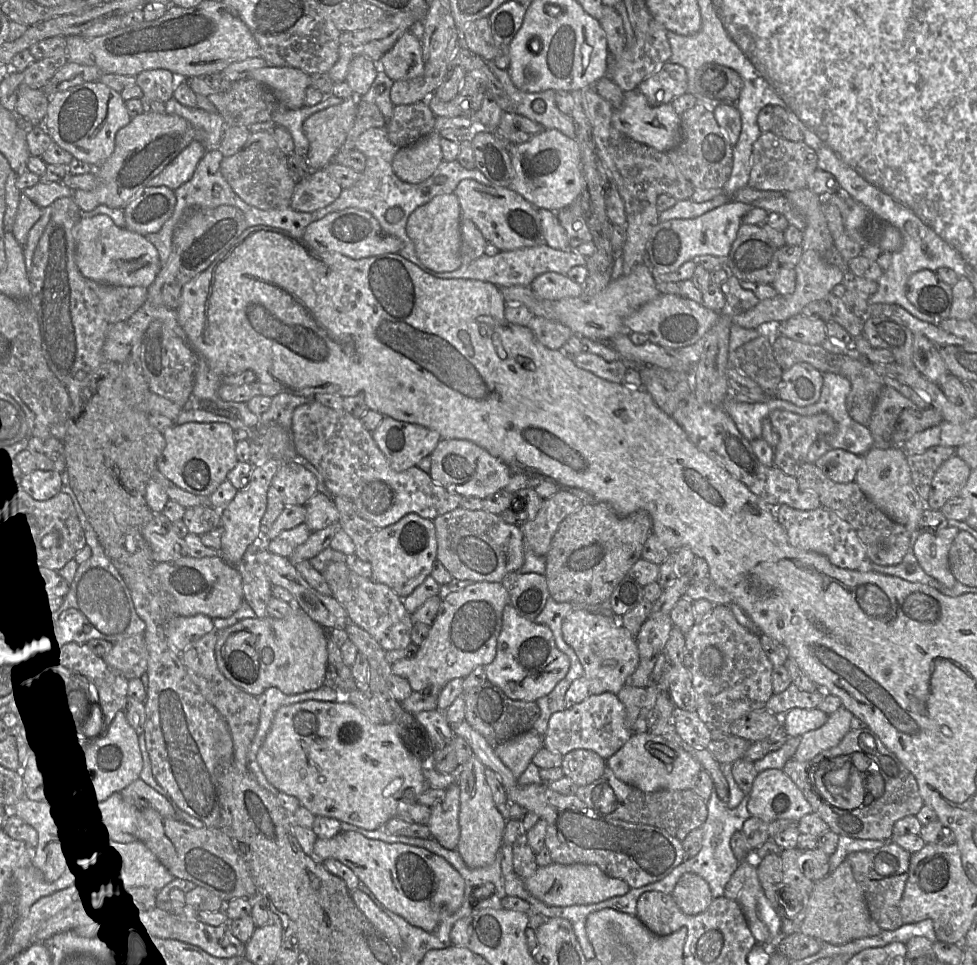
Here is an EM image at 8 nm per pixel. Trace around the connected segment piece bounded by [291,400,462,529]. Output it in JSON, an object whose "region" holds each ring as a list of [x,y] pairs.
{"region":[[[314,400],[300,405],[293,411],[291,434],[296,452],[314,465],[329,492],[351,501],[357,515],[377,529],[390,526],[409,513],[433,521],[459,507],[462,496],[449,493],[418,467],[401,472],[392,469],[371,432],[343,409],[334,410]]]}

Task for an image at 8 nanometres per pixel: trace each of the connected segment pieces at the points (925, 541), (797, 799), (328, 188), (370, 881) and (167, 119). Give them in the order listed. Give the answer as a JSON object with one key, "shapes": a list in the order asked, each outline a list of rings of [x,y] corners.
{"shapes":[[[[948,525],[936,533],[918,532],[912,545],[923,571],[946,587],[953,587],[956,583],[949,568],[948,552],[959,531],[957,527]]],[[[767,769],[758,773],[748,796],[747,808],[750,815],[766,823],[780,819],[799,821],[804,815],[813,813],[802,791],[782,769]]],[[[321,168],[296,183],[290,206],[299,212],[313,212],[332,204],[342,190],[326,169]]],[[[341,831],[331,839],[318,838],[314,844],[313,856],[320,862],[335,859],[350,868],[385,908],[426,932],[435,931],[444,918],[461,907],[464,900],[465,882],[462,876],[443,857],[422,847],[387,843],[369,839],[358,832]]],[[[140,114],[120,129],[115,137],[112,156],[95,169],[97,187],[92,191],[76,190],[73,200],[81,211],[90,212],[99,205],[124,209],[137,194],[149,187],[149,182],[159,175],[193,140],[197,130],[186,119],[171,114]]]]}

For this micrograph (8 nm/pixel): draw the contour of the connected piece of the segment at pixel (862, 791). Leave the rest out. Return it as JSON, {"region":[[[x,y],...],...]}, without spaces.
{"region":[[[850,757],[848,761],[839,762],[826,762],[828,764],[838,764],[838,768],[830,769],[826,772],[824,783],[827,787],[827,793],[832,797],[832,805],[843,810],[853,810],[860,808],[864,805],[864,798],[867,791],[864,787],[864,774],[859,772],[855,765],[851,762]]]}

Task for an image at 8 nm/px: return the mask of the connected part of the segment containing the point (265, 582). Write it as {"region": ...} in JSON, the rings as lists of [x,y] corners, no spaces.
{"region":[[[242,560],[235,567],[242,575],[244,601],[252,608],[257,618],[267,617],[272,584],[263,568],[255,560]]]}

